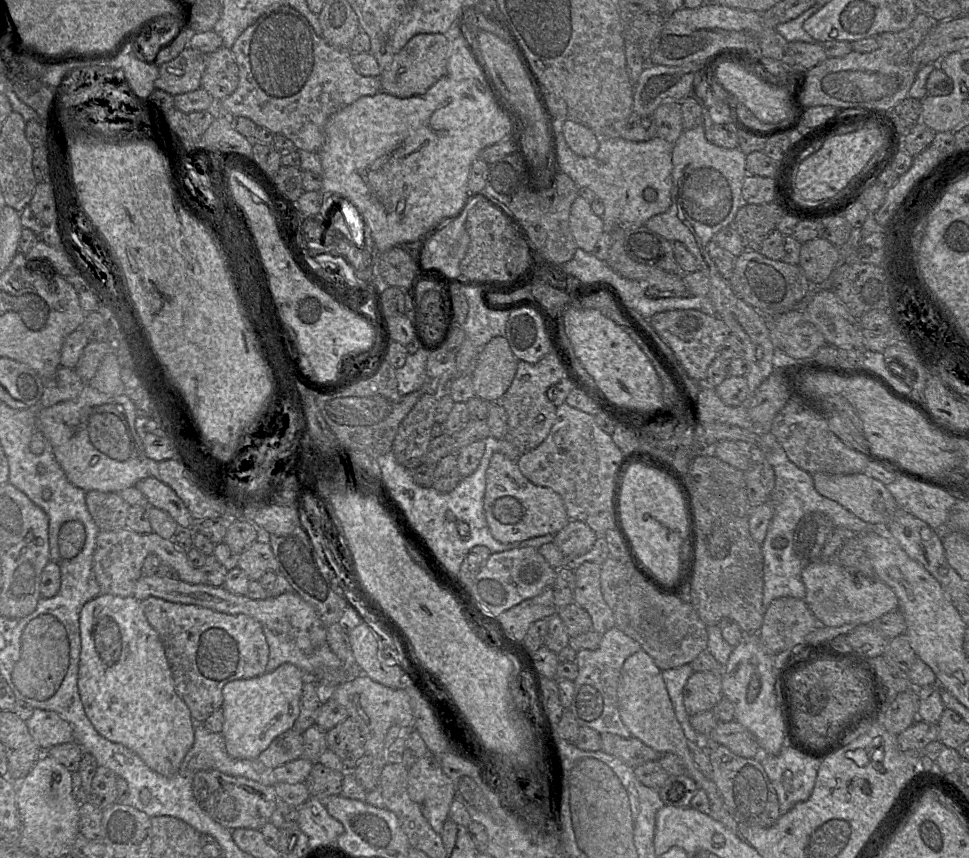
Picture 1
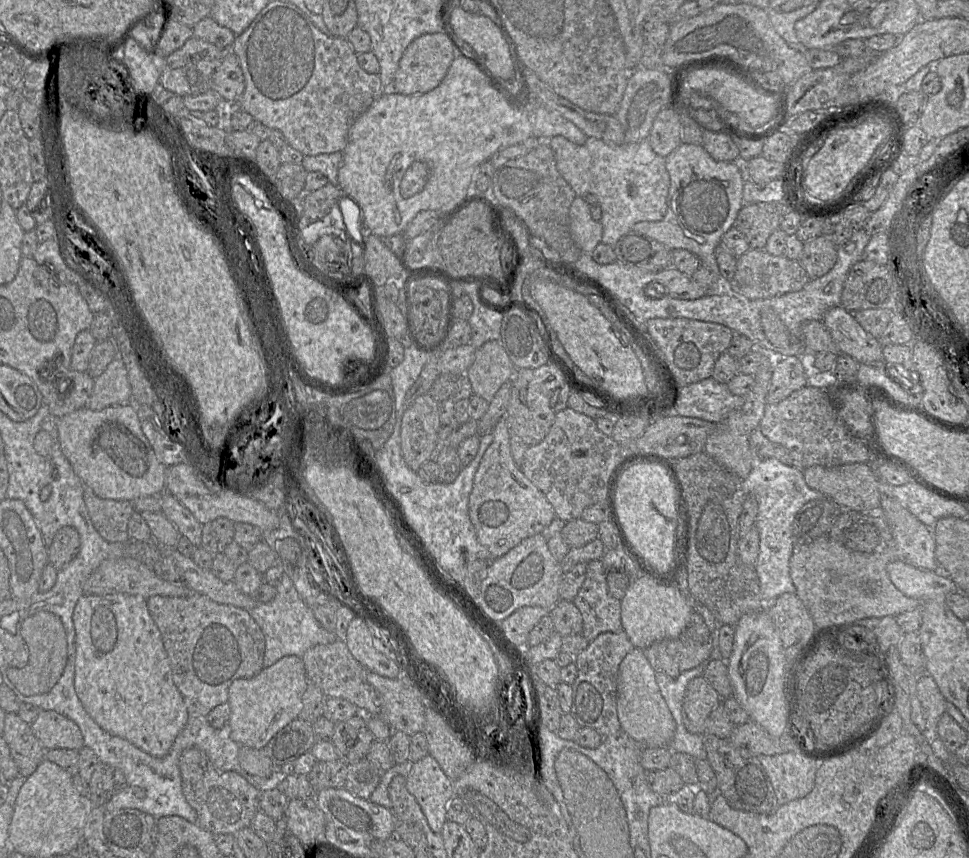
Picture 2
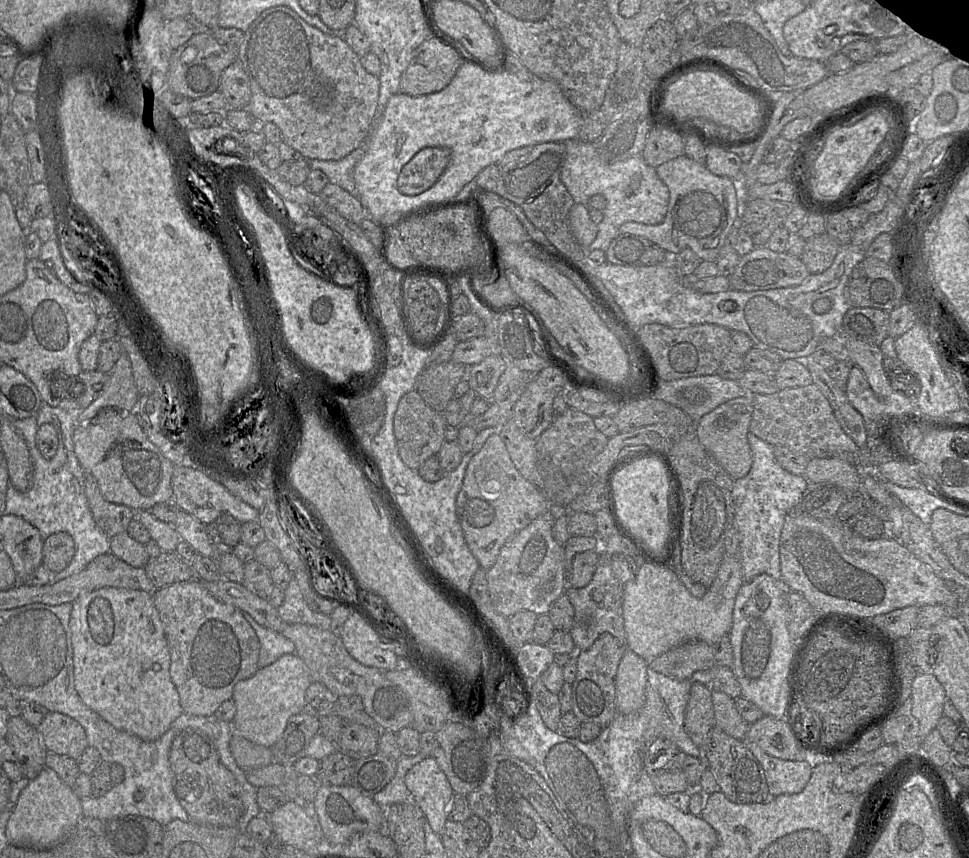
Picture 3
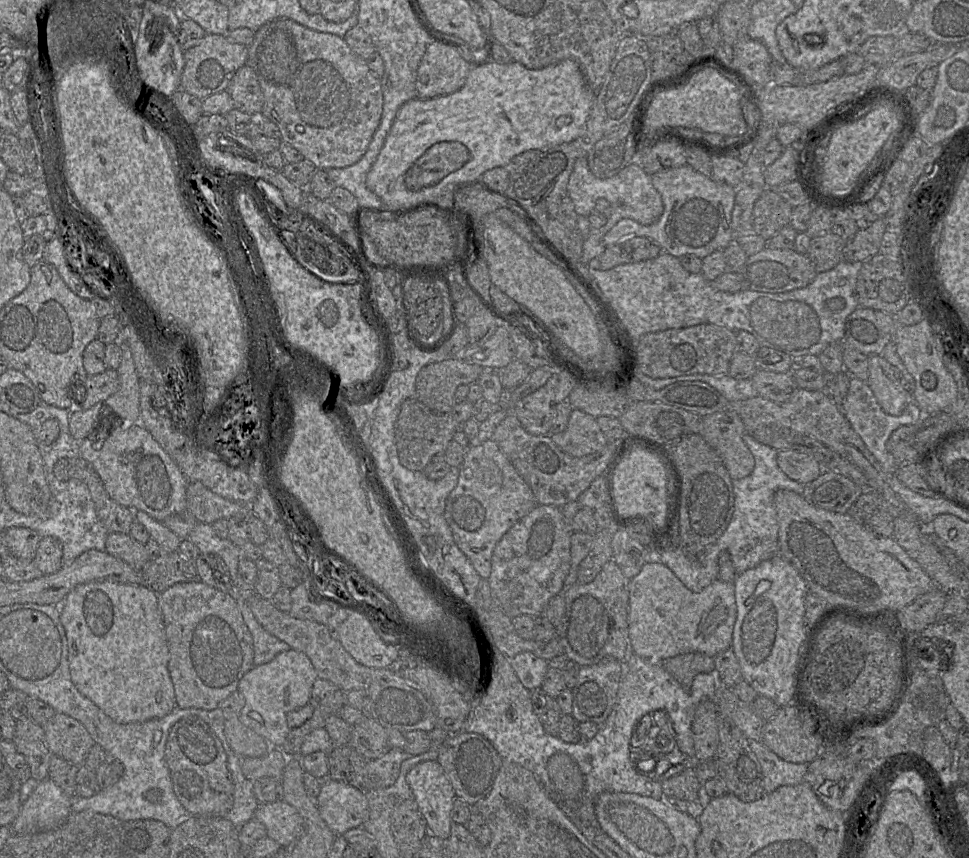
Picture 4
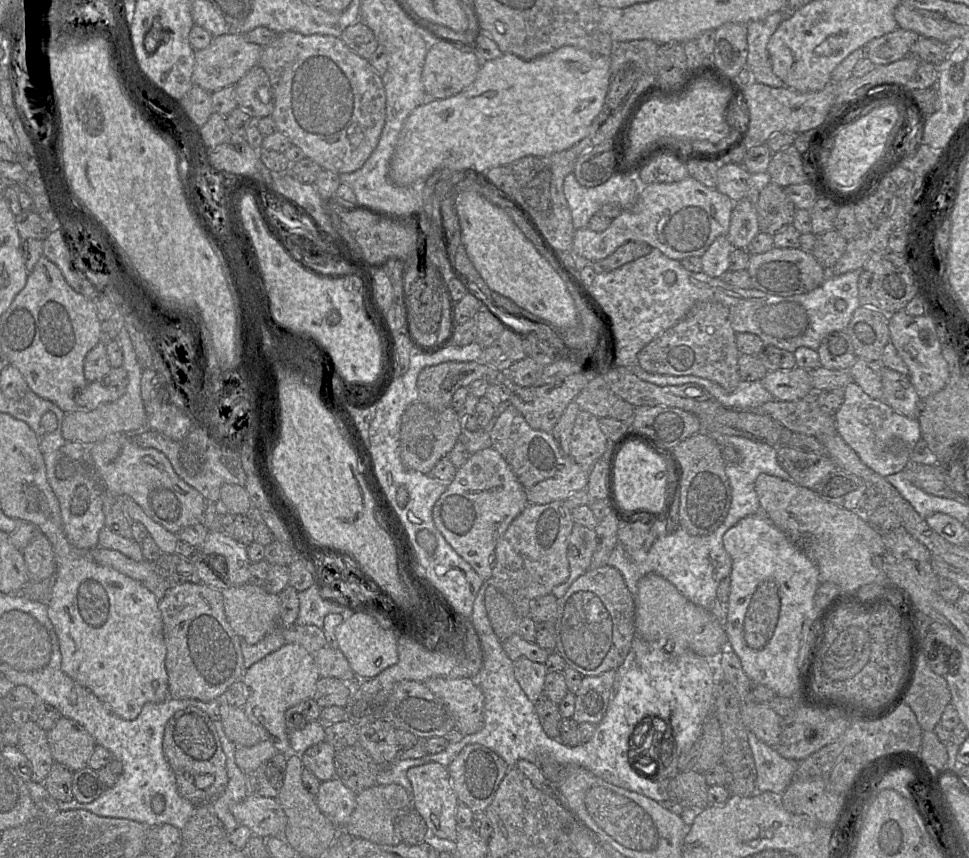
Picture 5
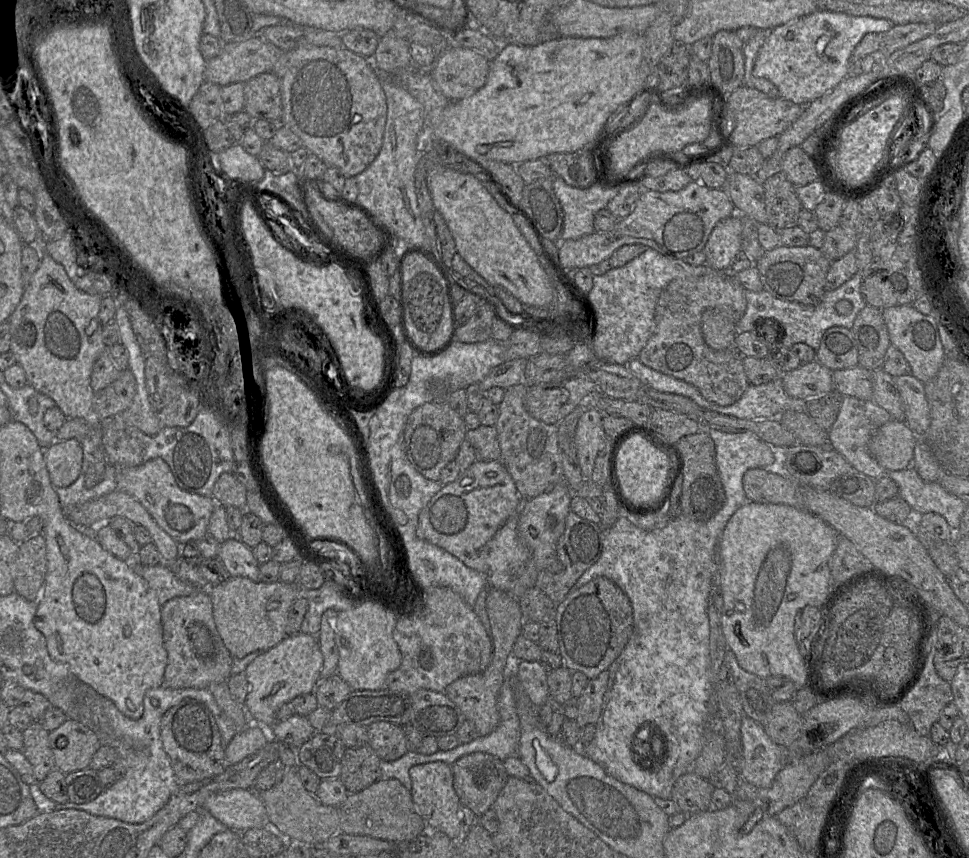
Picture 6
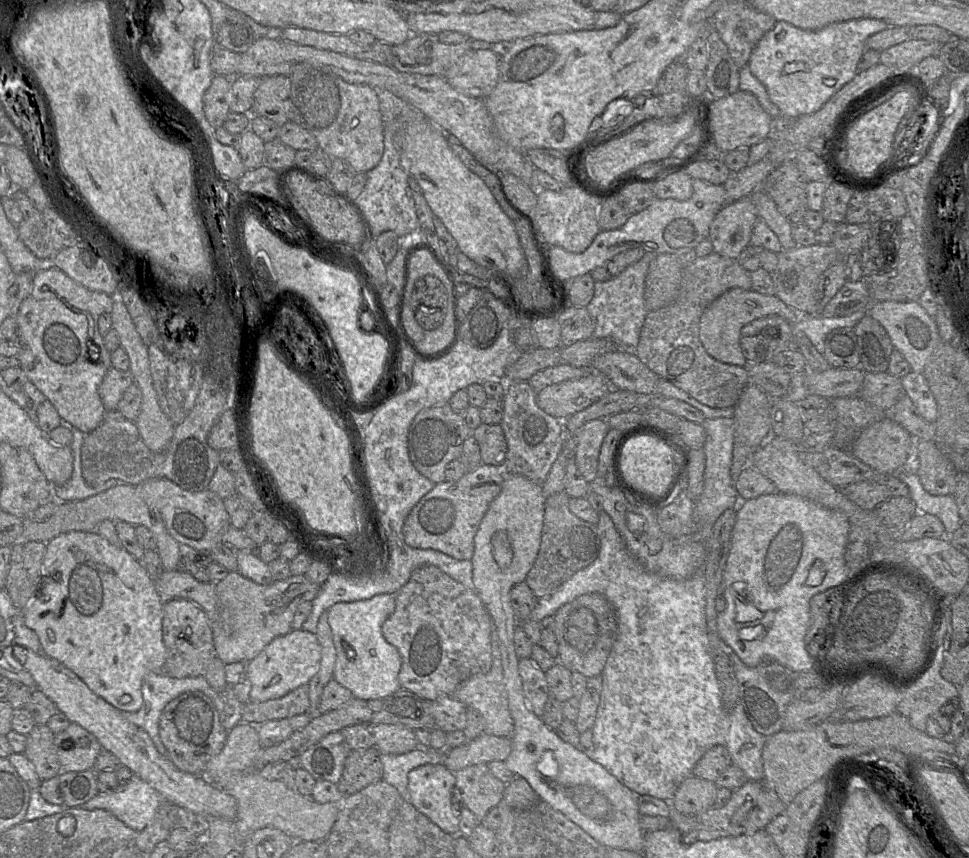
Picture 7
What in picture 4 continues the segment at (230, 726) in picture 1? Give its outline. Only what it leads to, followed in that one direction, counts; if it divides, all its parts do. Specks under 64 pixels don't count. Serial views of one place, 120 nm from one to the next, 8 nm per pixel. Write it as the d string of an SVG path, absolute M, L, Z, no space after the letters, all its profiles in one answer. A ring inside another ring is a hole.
M292 648L277 654L268 663L252 667L243 675L238 684L237 690L245 700L239 714L241 722L262 736L271 747L281 748L288 735L287 714L309 704L312 687L316 679L317 673L309 658L304 653Z

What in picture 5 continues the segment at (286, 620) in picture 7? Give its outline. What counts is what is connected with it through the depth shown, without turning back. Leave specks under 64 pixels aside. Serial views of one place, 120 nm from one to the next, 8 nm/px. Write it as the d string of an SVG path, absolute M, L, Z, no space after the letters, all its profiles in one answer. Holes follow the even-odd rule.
M247 583L222 591L227 621L243 642L256 644L278 626L279 596Z

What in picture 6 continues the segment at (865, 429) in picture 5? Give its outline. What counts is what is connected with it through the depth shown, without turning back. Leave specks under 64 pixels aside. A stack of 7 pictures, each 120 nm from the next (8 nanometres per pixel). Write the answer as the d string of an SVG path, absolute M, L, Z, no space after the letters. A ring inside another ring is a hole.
M843 396L837 418L828 431L829 446L839 452L856 471L877 479L887 472L871 456L869 441L875 431L891 419L889 412L873 400Z

